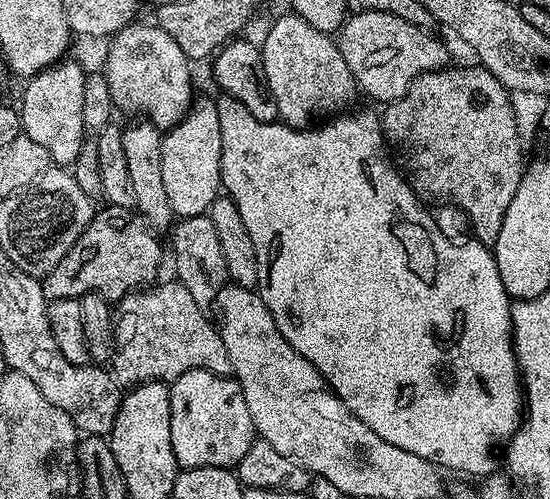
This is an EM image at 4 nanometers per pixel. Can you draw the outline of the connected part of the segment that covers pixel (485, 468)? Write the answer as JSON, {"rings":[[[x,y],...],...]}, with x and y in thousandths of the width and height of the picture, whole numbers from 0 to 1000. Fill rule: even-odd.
{"rings":[[[409,188],[398,194],[393,206],[404,279],[404,377],[409,391],[429,405],[429,421],[436,421],[436,437],[451,459],[451,477],[458,477],[458,493],[465,493],[465,583],[480,613],[487,613],[487,629],[495,629],[524,693],[560,717],[600,784],[622,800],[625,814],[633,814],[633,822],[640,822],[640,830],[647,830],[647,838],[655,838],[655,846],[662,846],[676,870],[691,870],[698,886],[713,886],[713,894],[727,894],[727,902],[742,902],[742,910],[756,910],[756,918],[771,918],[798,940],[820,938],[818,946],[825,950],[882,958],[904,948],[909,916],[953,840],[953,780],[935,707],[935,655],[927,635],[931,597],[916,581],[896,503],[867,485],[831,489],[804,467],[802,453],[782,435],[775,419],[780,415],[753,387],[745,363],[720,335],[705,303],[702,275],[695,269],[695,244],[685,222],[651,224],[645,232],[615,228],[585,244],[595,248],[580,257],[525,257],[511,244],[476,248],[458,236],[458,228],[451,228],[451,220],[444,220],[429,196]]]}

